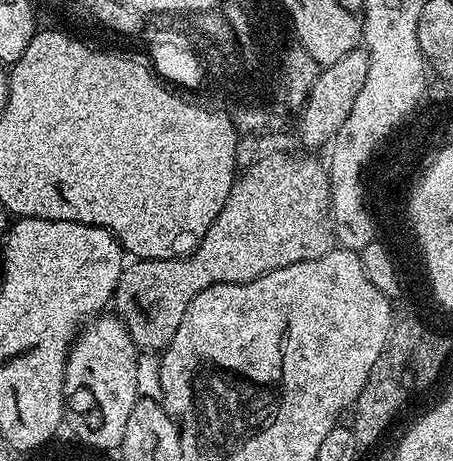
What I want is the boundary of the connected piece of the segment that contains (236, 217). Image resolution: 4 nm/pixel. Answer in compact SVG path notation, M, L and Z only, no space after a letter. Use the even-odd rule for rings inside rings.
M284 151L263 155L243 168L230 189L230 197L226 197L226 205L222 205L222 213L214 217L214 225L210 225L195 251L183 259L136 259L125 266L116 286L114 311L141 352L160 353L170 345L190 301L202 289L223 283L249 283L274 269L317 259L333 250L330 176L325 164L308 155L287 155Z

